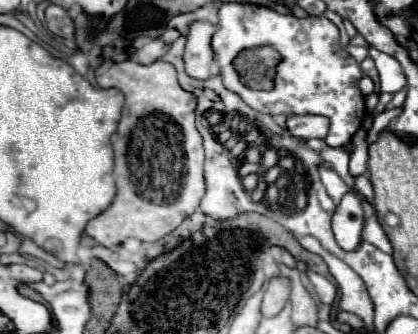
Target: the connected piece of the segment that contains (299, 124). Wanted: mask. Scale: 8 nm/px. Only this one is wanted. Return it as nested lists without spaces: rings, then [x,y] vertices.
[[[288,116],[286,130],[294,138],[324,138],[324,118],[322,116]]]

